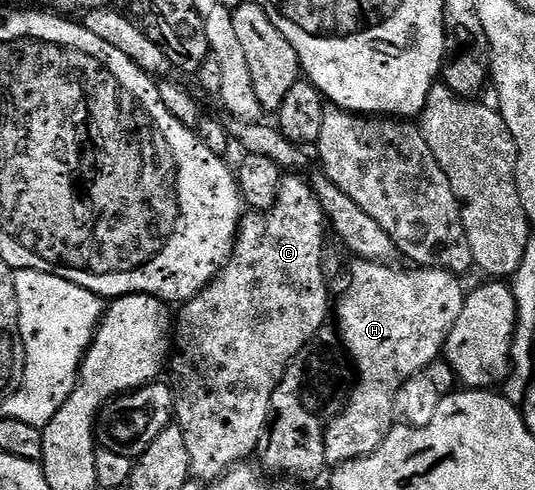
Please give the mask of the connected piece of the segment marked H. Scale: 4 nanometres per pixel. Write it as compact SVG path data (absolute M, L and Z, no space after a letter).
M355 261L351 267L351 284L347 287L347 292L339 299L339 327L337 326L337 334L346 347L348 356L353 364L354 374L357 376L357 382L354 384L353 390L348 398L347 406L343 408L340 415L331 420L327 425L325 433L325 461L328 468L334 469L340 467L342 463L348 463L354 459L365 457L369 453L373 453L385 441L385 437L391 432L393 420L396 418L395 398L397 397L397 389L401 389L401 385L405 385L405 381L409 381L409 377L413 377L413 373L417 373L421 369L425 369L430 363L436 362L443 354L443 346L449 337L449 333L453 329L453 325L457 321L457 317L461 317L461 309L463 308L463 300L465 298L465 287L462 287L460 276L442 271L436 267L416 266L415 271L402 271L402 266L388 265L386 263L370 263L368 261Z

